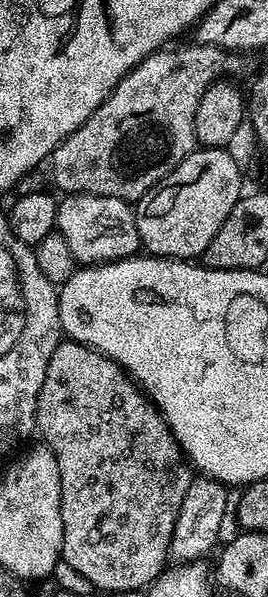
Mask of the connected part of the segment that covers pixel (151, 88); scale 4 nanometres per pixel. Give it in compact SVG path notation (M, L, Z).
M190 43L184 49L175 49L172 53L168 51L160 51L150 53L139 65L134 65L127 74L120 79L117 87L105 99L105 103L101 103L101 107L97 107L97 111L93 111L93 115L89 115L89 119L85 119L85 123L81 123L81 127L77 127L77 131L73 131L66 139L51 152L49 158L49 177L60 189L60 194L70 195L73 193L92 193L93 195L105 195L106 197L116 197L128 203L138 202L139 198L152 192L155 186L159 184L163 178L170 173L186 159L190 153L194 153L197 145L193 140L195 132L195 112L197 111L197 103L201 103L201 95L205 95L205 91L215 81L220 79L231 79L243 69L243 61L238 52L222 49L220 45L201 45L198 43Z

